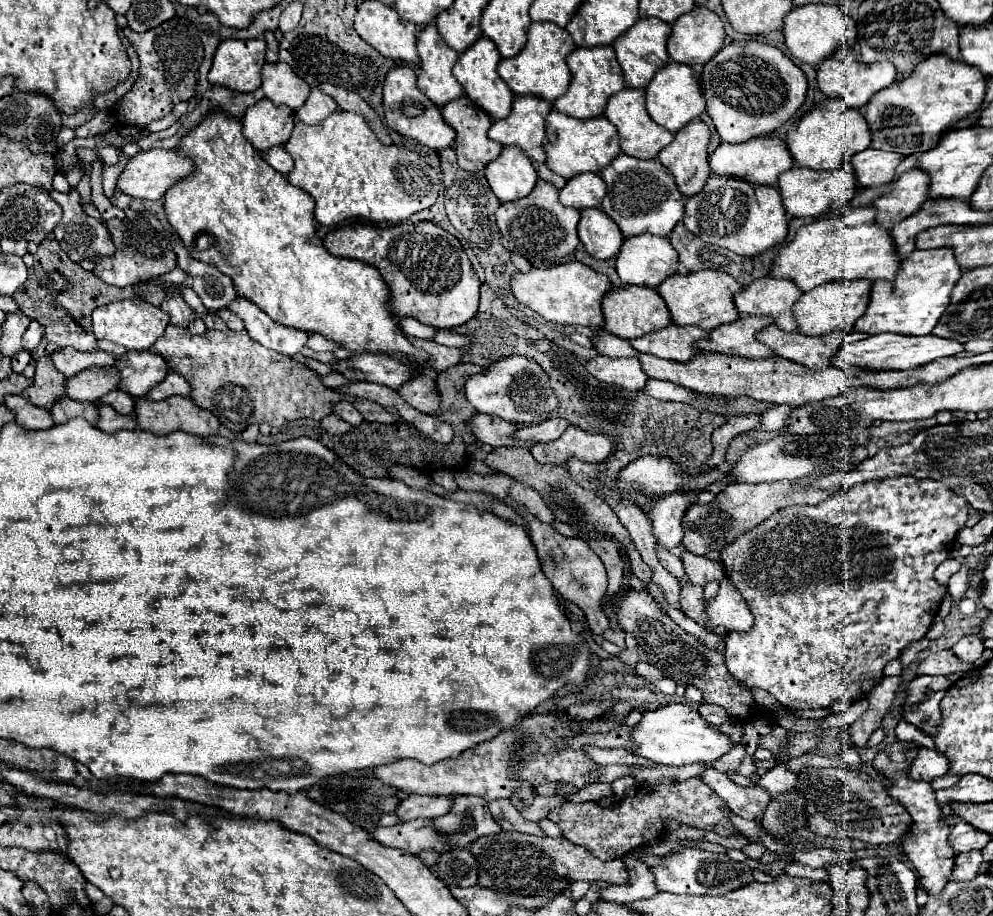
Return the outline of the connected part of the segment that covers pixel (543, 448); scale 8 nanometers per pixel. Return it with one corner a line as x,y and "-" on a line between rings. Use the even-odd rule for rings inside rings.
568,427
564,435
550,443
538,443
530,447
530,453
538,463
552,463
564,467
570,459
580,459
584,463
600,463
608,457
612,449
612,437
582,433
582,429

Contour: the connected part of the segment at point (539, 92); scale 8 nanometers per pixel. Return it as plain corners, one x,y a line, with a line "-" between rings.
532,23
528,31
526,47
512,59
502,59
498,63
498,75
514,91
514,95
534,95
554,103
562,97
570,85
570,69
566,65
566,55
576,49
572,37
566,29
556,23

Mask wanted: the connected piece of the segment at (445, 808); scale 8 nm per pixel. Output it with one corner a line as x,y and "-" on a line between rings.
410,795
406,797
398,809
396,809
396,815
402,819
402,821
412,821
412,819
418,819
418,817
428,817
428,819
434,819
434,817
442,817
446,815
454,805
454,799
452,797
430,797
430,795

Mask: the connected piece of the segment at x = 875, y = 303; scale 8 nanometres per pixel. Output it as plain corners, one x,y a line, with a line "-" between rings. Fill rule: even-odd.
932,249
932,251
914,251
910,257
906,257
900,263
898,275
892,283
890,289
890,281
876,281
872,283
872,291
870,291
870,303
866,313
856,321
854,331
860,333
868,333
868,335
876,335
876,333
898,333
898,335
930,335
932,329
936,327
936,321
940,319
940,315
946,311
948,303
950,303
950,291
956,285
956,281
960,279
962,269
960,265
956,265
956,257
952,257
952,249

